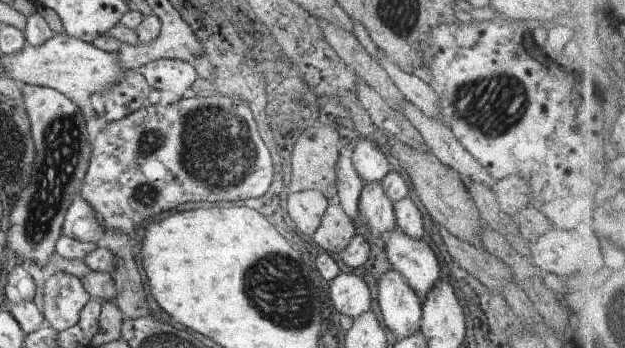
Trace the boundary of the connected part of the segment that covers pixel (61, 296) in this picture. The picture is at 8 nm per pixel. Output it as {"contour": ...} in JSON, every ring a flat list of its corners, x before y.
{"contour":[[55,271,45,280,43,316,57,332,77,324,81,309,90,300,81,279,69,272]]}

